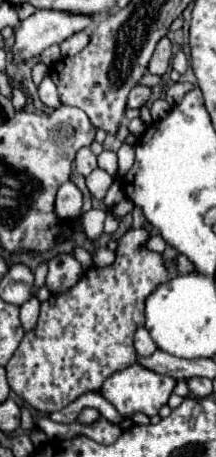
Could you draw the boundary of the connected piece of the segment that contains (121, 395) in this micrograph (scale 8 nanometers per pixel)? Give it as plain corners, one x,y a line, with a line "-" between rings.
133,364
125,370
119,370
117,374
111,374
103,382
99,394
103,398
107,398
123,418
131,418
137,412
143,412
147,416
155,416
159,412
159,408
167,404
169,396
173,394
175,384
177,384
175,378
169,378
169,376
163,376
163,374
153,374
153,370
145,370
145,366

